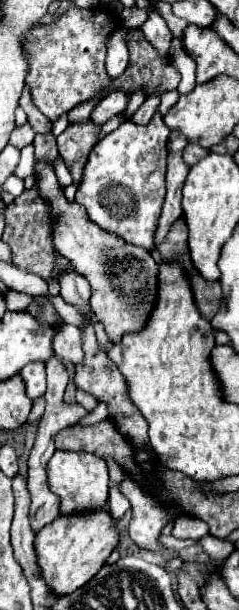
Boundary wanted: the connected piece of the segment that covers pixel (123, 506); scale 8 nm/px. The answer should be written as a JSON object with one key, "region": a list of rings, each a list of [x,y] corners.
{"region":[[[111,486],[111,496],[109,496],[109,514],[111,514],[115,520],[119,520],[119,518],[123,518],[123,514],[125,514],[129,508],[131,508],[129,500],[119,492],[117,486]]]}

